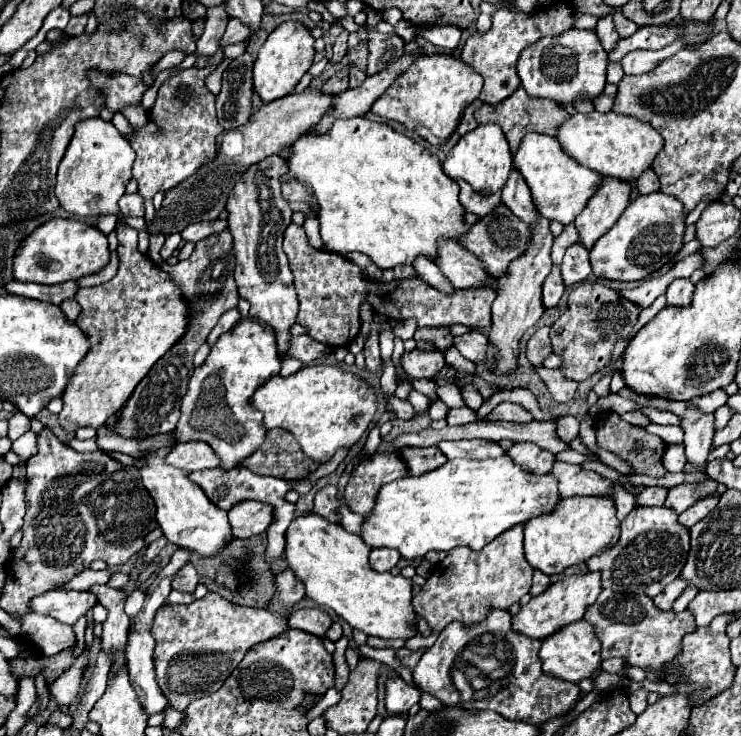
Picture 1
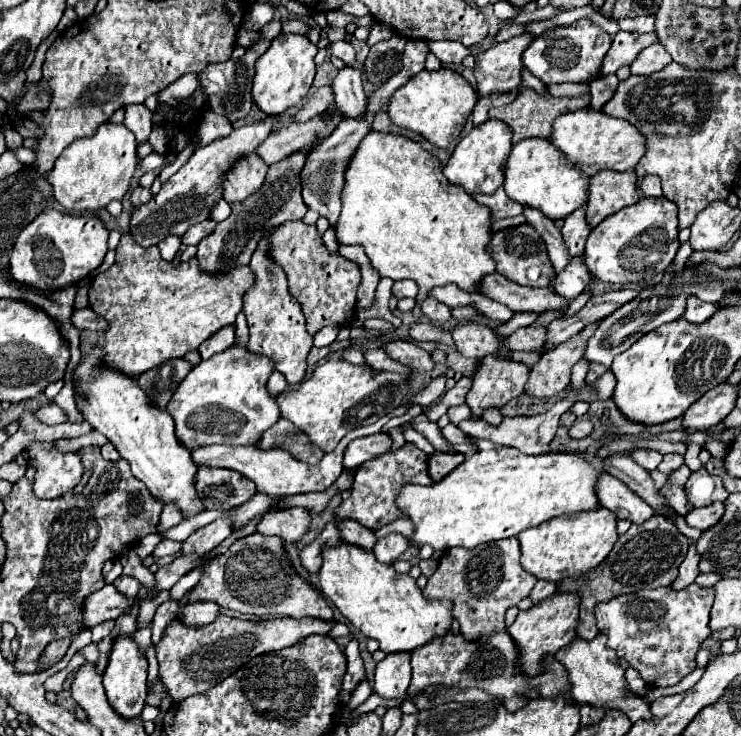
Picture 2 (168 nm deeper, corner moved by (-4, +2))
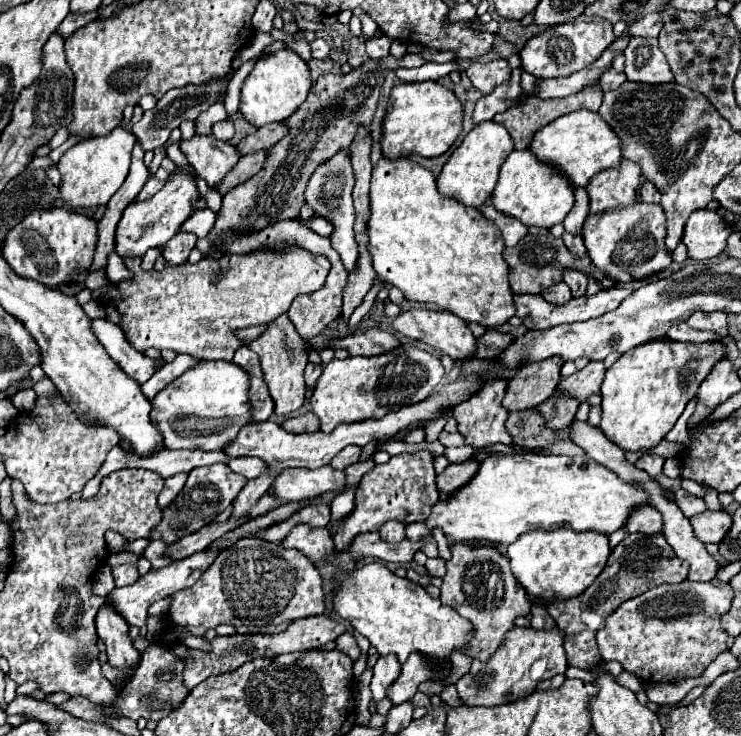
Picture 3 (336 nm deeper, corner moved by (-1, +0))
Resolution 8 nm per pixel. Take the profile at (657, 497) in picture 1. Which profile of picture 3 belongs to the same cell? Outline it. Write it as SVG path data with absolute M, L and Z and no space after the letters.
M676 488L676 490L674 490L674 498L676 498L678 508L680 508L680 510L684 512L684 516L688 516L688 518L694 516L694 514L698 514L698 512L704 512L704 510L706 510L702 498L696 498L696 496L684 492L682 488Z

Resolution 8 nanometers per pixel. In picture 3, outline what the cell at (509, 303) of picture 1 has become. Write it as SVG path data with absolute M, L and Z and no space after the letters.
M504 378L492 380L492 382L484 384L476 394L472 394L468 400L454 406L452 416L458 422L458 432L466 436L466 444L472 444L474 448L484 448L484 446L490 446L496 442L502 442L502 444L512 442L512 438L508 436L508 432L504 428L504 422L508 418L508 410L502 406L506 388L508 388L508 380L504 380Z

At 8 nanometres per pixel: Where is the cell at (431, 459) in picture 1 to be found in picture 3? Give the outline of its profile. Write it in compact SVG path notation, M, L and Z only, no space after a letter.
M466 460L460 464L448 464L446 470L436 476L438 490L442 494L454 492L460 484L464 484L464 480L468 480L468 476L472 476L472 472L476 470L476 464L478 464L476 460Z

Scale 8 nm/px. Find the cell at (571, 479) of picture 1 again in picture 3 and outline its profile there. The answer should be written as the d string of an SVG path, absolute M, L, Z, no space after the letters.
M648 504L634 506L630 510L628 520L626 520L626 530L628 532L642 532L642 534L658 534L658 532L662 532L660 512L656 512Z

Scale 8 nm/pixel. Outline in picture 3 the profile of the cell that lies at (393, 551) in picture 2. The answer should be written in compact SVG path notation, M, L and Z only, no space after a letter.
M396 520L384 524L384 528L380 528L380 538L386 544L400 544L404 540L404 524L400 524Z

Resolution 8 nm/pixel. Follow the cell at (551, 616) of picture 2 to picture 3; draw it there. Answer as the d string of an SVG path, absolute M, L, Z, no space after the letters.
M514 626L504 644L492 654L488 662L473 660L472 668L464 674L456 688L458 696L468 706L498 706L508 700L520 700L528 696L538 682L551 679L556 674L564 674L568 668L564 652L564 634L560 628L534 630L530 626Z

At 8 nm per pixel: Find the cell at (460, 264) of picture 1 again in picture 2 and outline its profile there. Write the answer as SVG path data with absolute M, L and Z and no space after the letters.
M501 274L485 276L483 282L479 284L479 290L483 296L509 306L513 312L545 314L549 310L567 310L569 306L569 300L557 296L549 288L519 286L515 282L509 282Z

